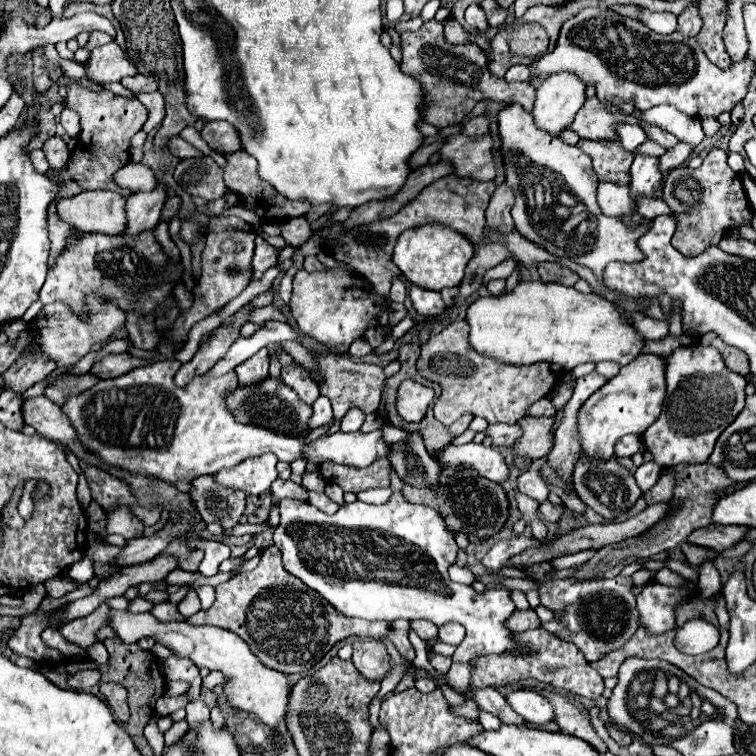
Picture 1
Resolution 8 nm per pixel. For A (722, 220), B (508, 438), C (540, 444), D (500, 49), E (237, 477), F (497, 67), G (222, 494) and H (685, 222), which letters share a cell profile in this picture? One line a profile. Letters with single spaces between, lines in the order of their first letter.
A H
B
C
D F
E
G

